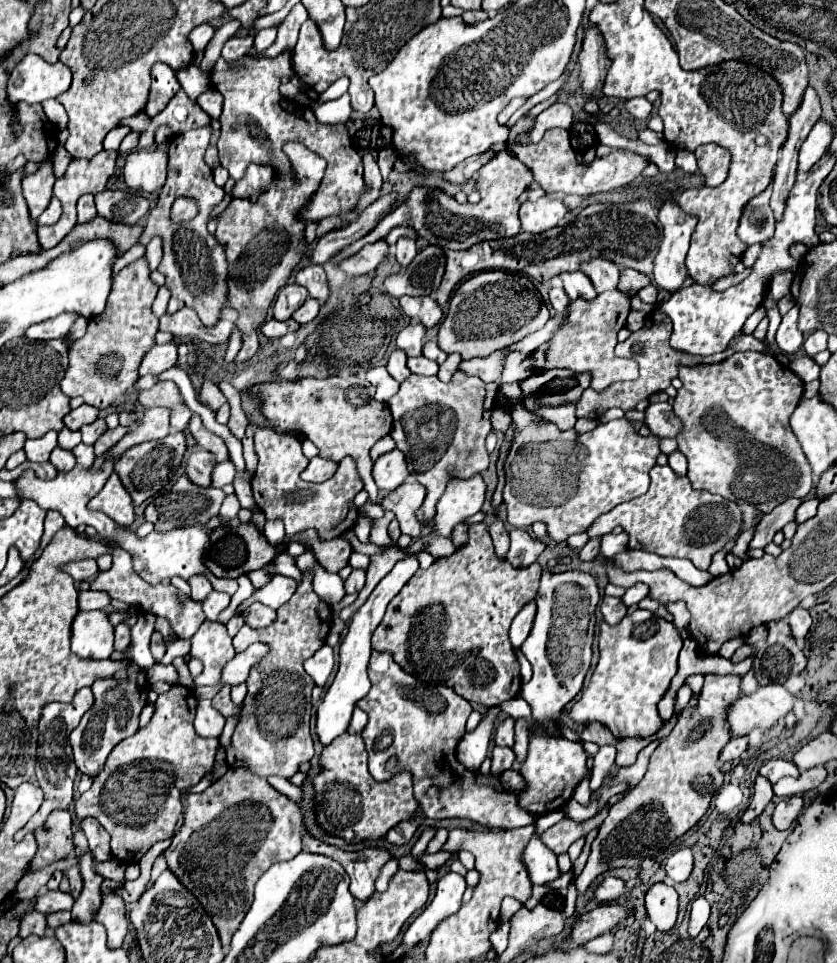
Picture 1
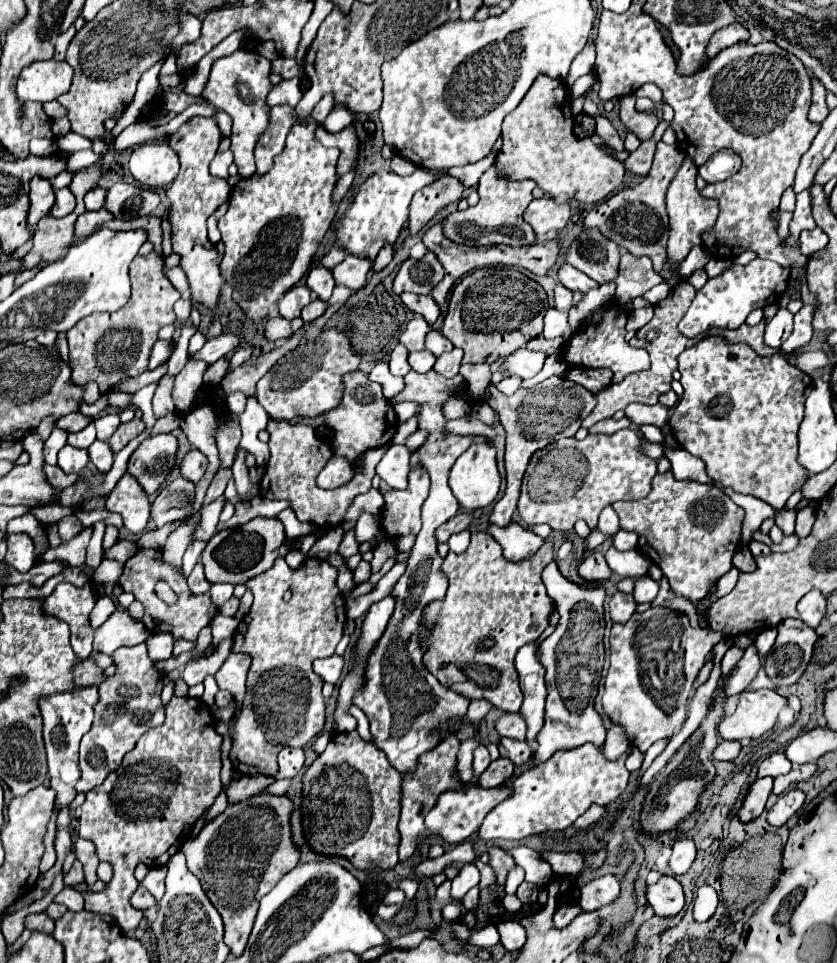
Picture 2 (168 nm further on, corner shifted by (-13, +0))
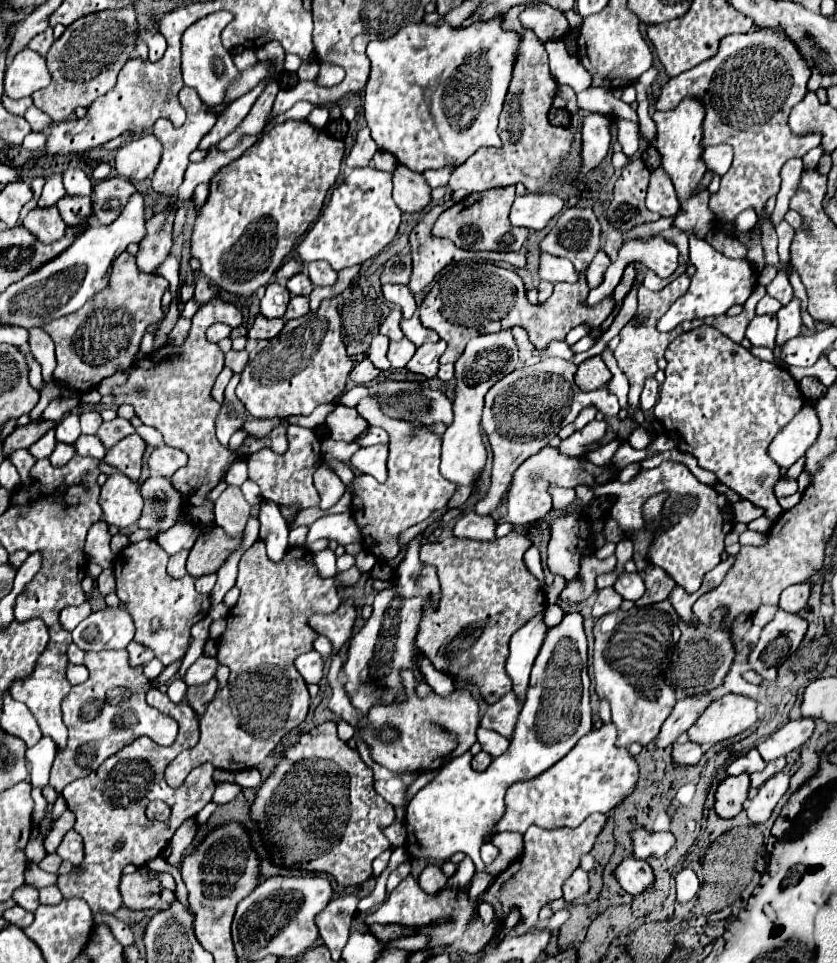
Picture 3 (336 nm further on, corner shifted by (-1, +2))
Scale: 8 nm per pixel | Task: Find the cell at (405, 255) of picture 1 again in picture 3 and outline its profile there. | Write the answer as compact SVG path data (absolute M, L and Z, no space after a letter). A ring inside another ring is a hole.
M398 165L394 171L394 201L402 213L418 213L432 203L432 189L420 173Z

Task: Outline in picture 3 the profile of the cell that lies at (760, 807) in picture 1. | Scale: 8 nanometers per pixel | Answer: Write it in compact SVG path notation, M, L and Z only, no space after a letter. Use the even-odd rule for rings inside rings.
M746 773L738 777L726 777L716 789L716 813L722 819L736 817L744 809L748 789L750 789L750 777Z

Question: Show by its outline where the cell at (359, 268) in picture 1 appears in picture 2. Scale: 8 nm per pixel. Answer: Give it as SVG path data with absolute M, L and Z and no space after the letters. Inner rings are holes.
M348 255L342 263L338 263L332 269L334 283L358 291L358 289L362 289L366 285L366 279L370 275L370 267L372 267L372 261Z

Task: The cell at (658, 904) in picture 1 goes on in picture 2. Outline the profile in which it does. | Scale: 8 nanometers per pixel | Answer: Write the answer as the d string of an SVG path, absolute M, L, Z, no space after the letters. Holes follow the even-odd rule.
M660 877L654 885L646 885L646 899L660 917L674 917L684 907L682 885L674 877Z

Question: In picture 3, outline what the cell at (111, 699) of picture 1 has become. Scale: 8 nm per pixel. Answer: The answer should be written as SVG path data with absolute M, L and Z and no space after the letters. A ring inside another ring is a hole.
M90 651L86 653L84 665L90 669L90 679L78 687L72 687L66 703L62 703L62 713L70 731L68 745L56 755L50 785L60 793L68 783L88 777L96 771L110 755L132 743L134 739L146 735L158 745L170 745L176 739L178 723L168 715L146 703L146 693L152 683L144 677L142 667L132 667L128 663L128 651Z

